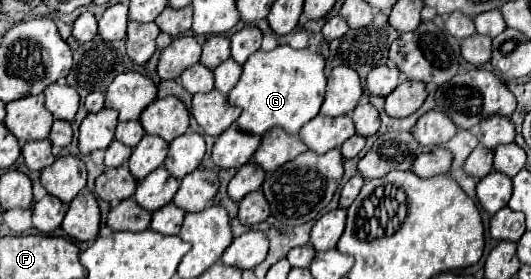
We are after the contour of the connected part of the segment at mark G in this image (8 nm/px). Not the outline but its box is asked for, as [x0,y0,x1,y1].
[229,46,325,134]

